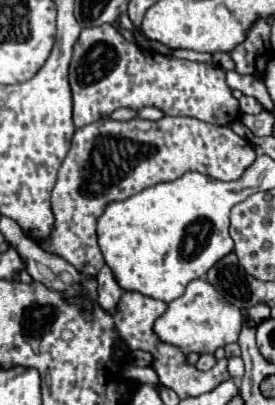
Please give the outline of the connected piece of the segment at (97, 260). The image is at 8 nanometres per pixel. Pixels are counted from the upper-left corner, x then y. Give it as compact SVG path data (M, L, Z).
M163 116L161 120L97 120L73 134L71 150L59 168L51 192L51 210L55 216L53 230L49 238L37 244L45 252L57 254L73 264L83 276L97 276L105 262L97 246L95 226L109 202L125 200L159 182L177 180L191 170L217 180L237 180L253 160L255 150L245 138L231 128L213 126L197 118Z

